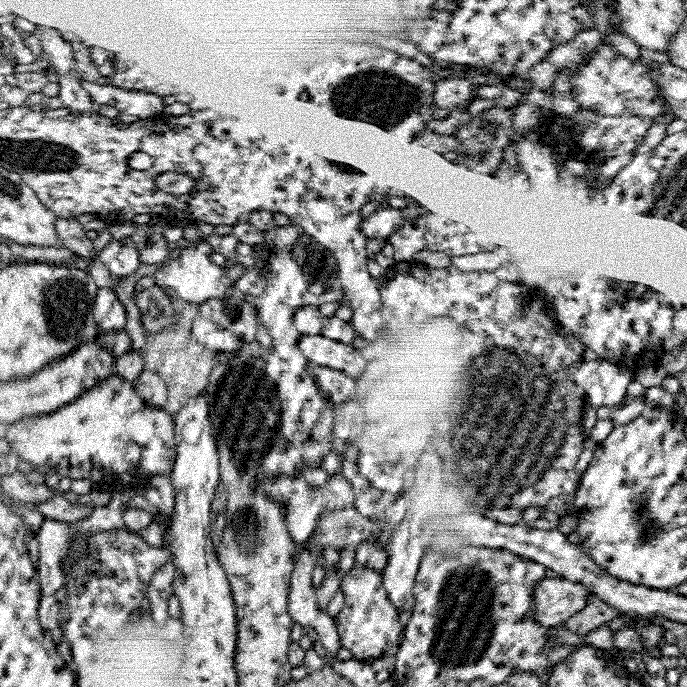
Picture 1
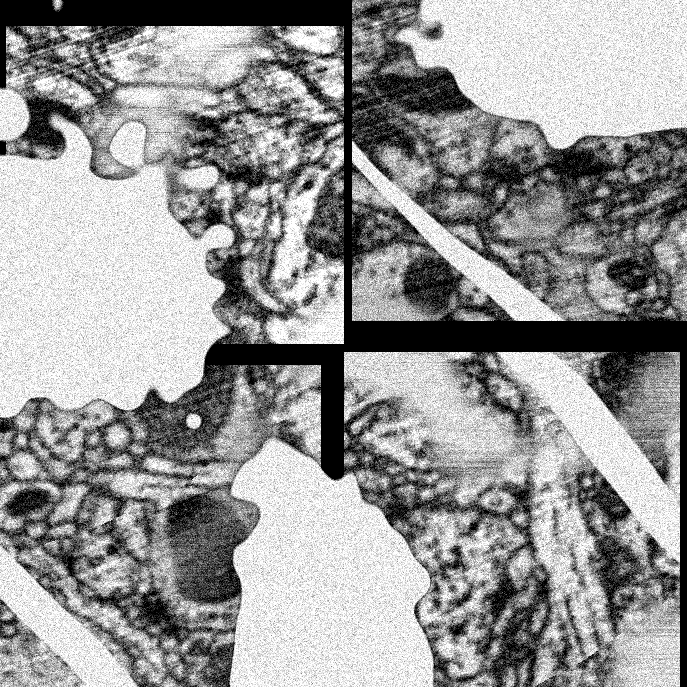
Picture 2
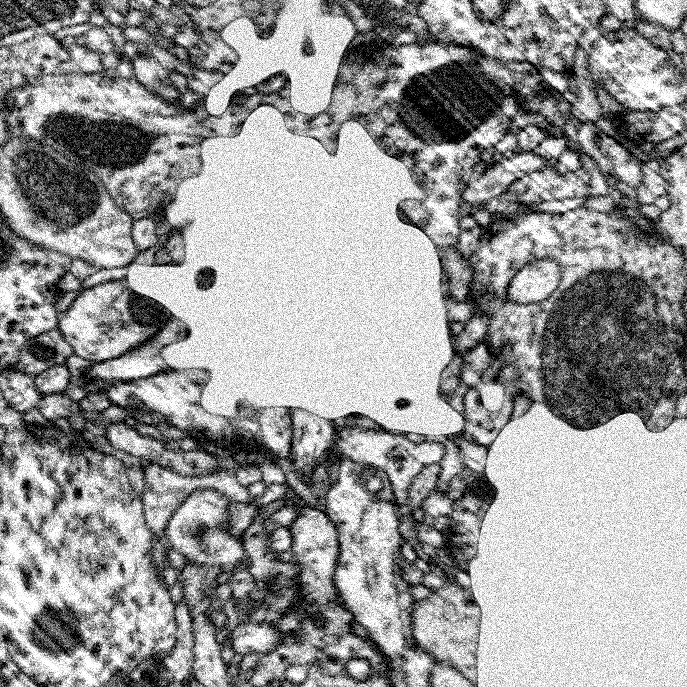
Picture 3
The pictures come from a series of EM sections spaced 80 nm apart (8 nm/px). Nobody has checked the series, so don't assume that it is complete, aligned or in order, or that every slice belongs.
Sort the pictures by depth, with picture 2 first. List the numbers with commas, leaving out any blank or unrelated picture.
2, 1, 3

